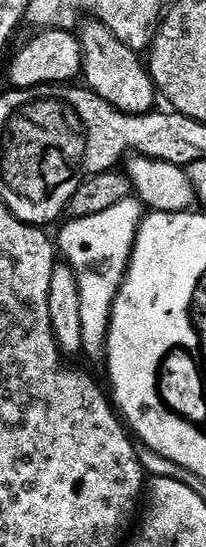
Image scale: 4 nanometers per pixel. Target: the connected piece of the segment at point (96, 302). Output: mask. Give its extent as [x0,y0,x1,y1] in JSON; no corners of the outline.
[57,196,144,344]

